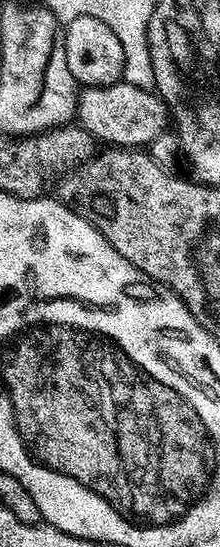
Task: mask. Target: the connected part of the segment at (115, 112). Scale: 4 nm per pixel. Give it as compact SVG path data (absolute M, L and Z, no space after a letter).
M121 82L105 88L84 88L76 101L75 119L90 133L93 141L105 140L103 143L108 146L147 146L169 127L170 112L155 91Z

